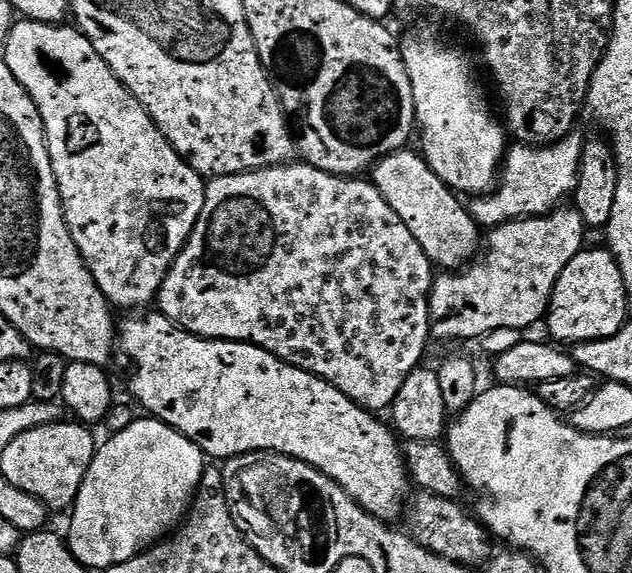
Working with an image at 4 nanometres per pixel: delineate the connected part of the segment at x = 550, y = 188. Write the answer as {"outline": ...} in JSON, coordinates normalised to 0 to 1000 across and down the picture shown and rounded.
{"outline":[[[908,230],[886,248],[867,255],[824,251],[816,257],[820,262],[807,260],[799,271],[785,330],[747,347],[745,372],[756,396],[785,398],[796,387],[847,380],[883,365],[889,358],[888,344],[892,339],[905,340],[913,330],[922,281],[916,234]]]}

